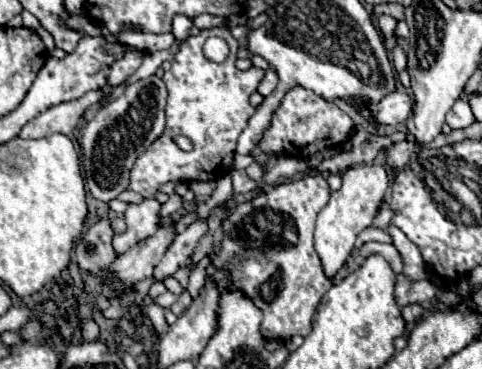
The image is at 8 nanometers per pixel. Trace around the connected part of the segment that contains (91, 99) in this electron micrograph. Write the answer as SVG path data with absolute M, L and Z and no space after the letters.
M92 90L88 94L84 94L78 100L70 100L70 102L62 102L56 104L52 108L48 108L46 112L38 114L34 120L30 120L20 136L24 139L39 139L50 134L72 134L72 130L76 128L80 116L84 114L84 110L96 102L100 102L104 98L104 90Z

